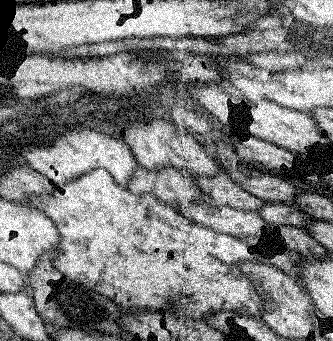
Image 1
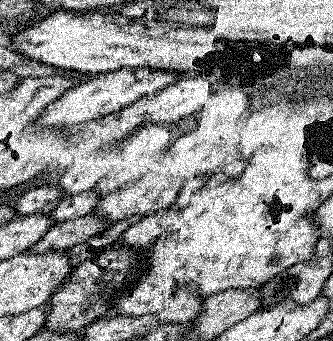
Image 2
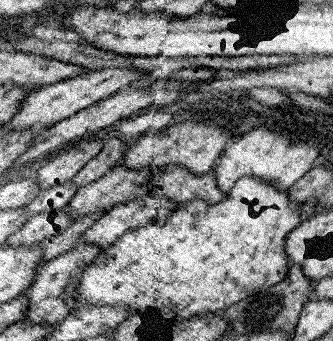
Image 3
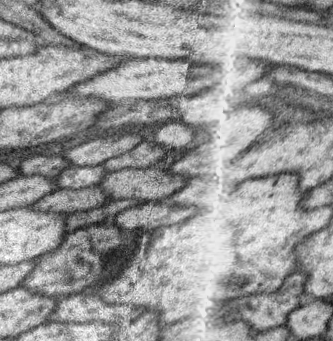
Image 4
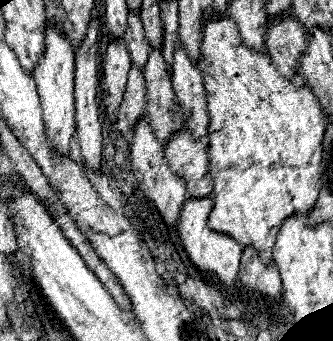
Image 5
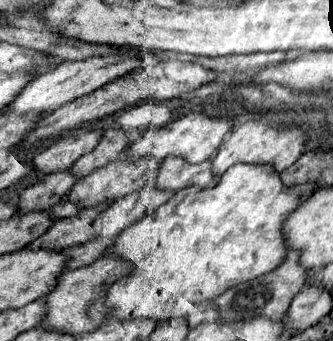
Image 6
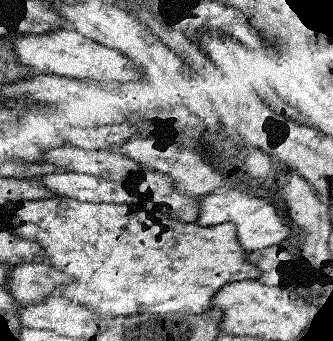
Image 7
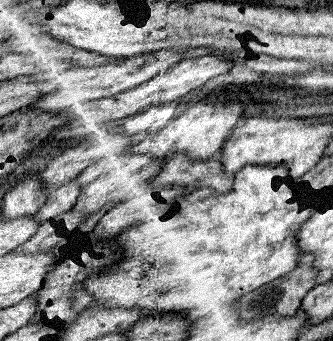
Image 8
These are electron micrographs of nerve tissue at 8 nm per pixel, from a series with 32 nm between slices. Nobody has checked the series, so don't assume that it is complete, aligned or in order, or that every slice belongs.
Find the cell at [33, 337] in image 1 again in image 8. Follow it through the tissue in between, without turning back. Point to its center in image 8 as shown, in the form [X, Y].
[324, 300]

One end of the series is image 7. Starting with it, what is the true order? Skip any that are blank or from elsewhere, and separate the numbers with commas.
7, 5, 1, 3, 6, 8, 2, 4

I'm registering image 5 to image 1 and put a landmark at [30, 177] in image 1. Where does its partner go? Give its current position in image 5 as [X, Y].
[248, 275]

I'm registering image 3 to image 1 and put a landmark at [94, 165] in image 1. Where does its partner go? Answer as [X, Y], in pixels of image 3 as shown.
[249, 175]

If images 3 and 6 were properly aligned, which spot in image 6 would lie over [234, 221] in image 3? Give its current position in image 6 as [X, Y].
[221, 206]

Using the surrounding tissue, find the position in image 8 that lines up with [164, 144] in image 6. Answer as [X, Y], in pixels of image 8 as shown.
[161, 144]

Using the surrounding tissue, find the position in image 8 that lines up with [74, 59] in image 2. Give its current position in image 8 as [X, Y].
[89, 43]

